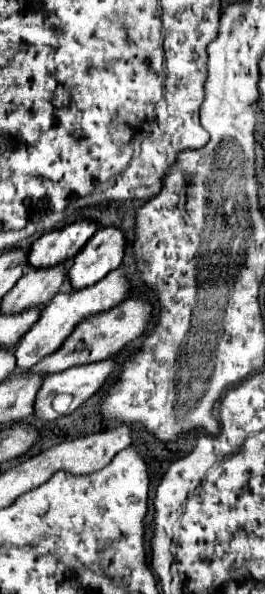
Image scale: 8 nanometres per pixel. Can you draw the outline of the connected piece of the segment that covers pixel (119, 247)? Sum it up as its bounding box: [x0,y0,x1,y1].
[69,228,127,290]

